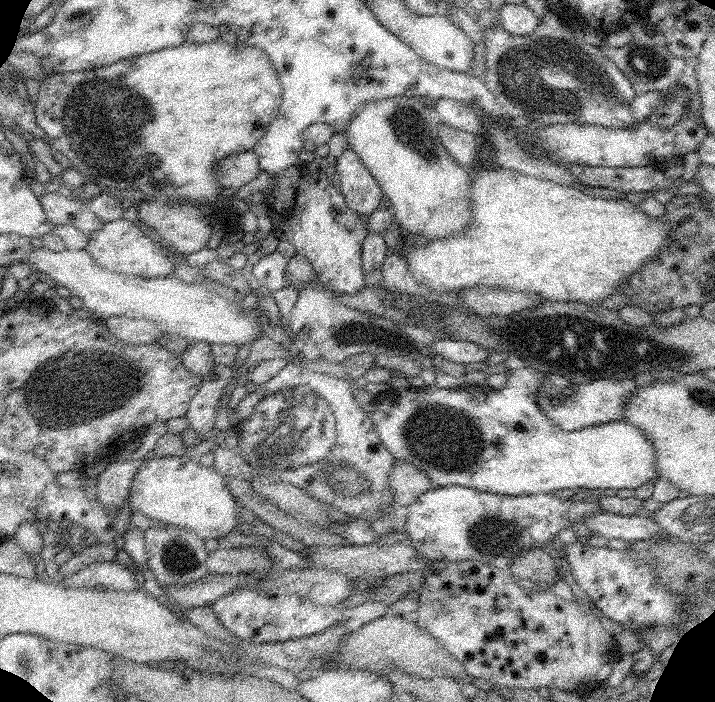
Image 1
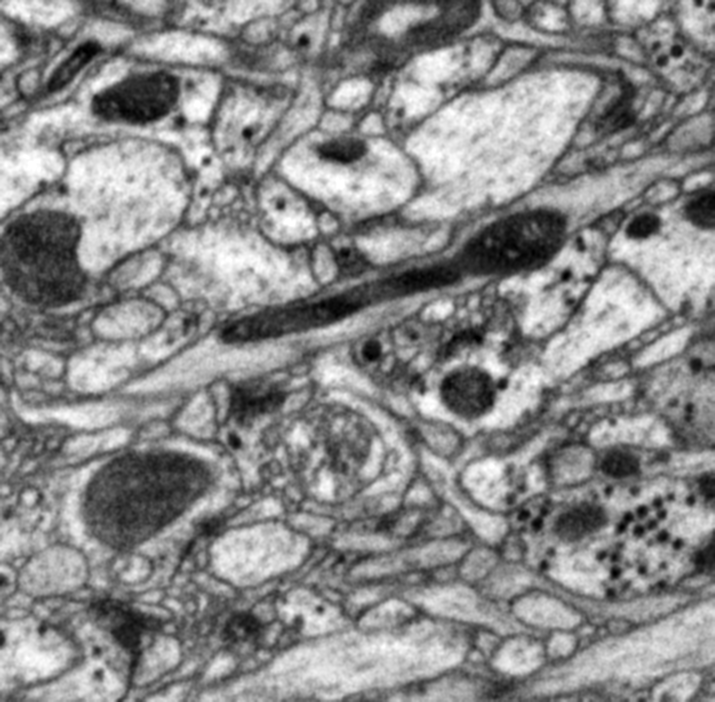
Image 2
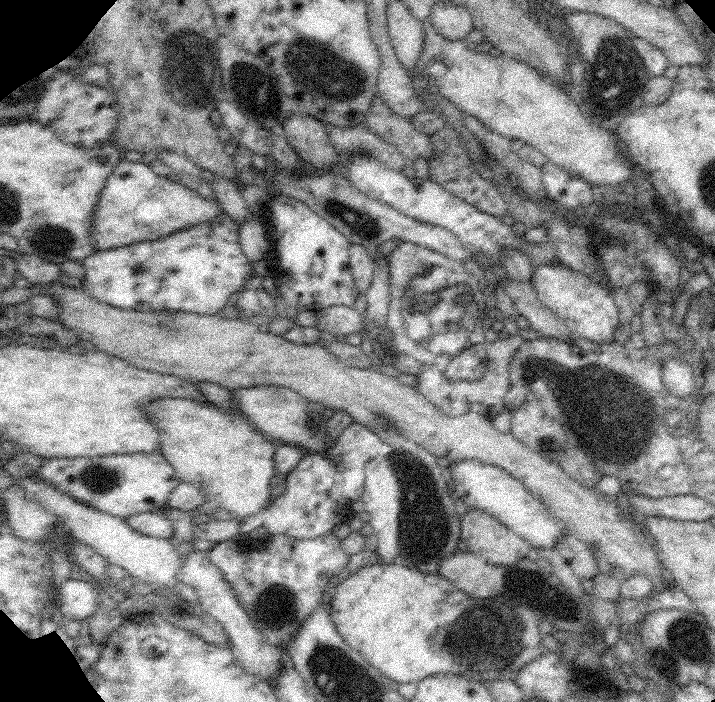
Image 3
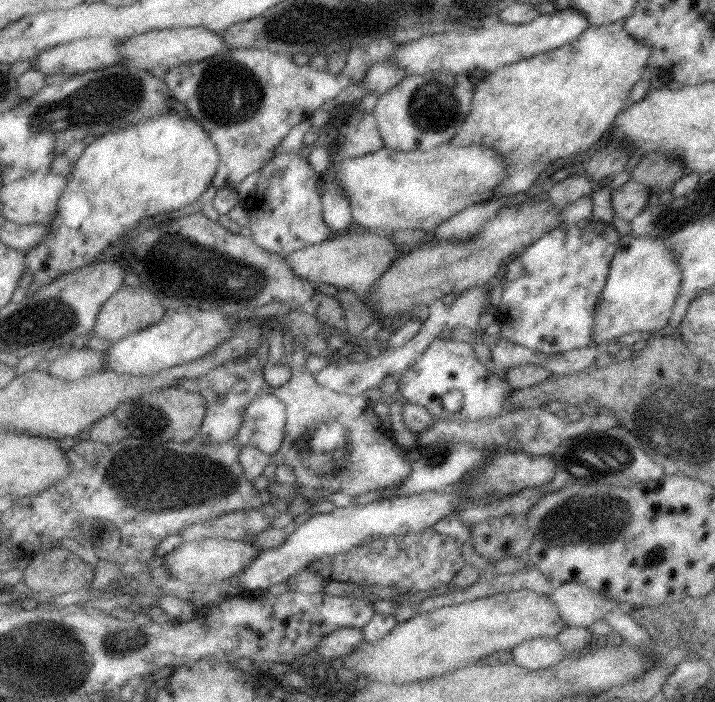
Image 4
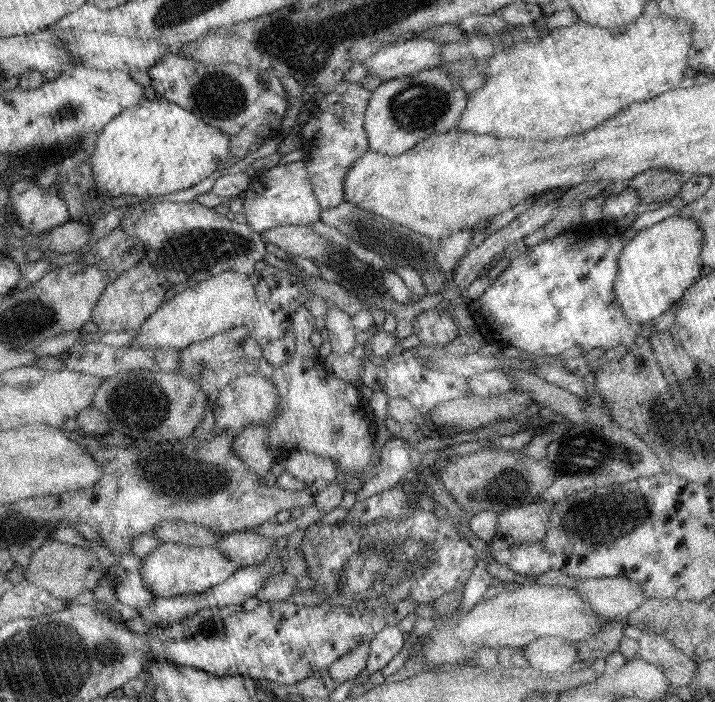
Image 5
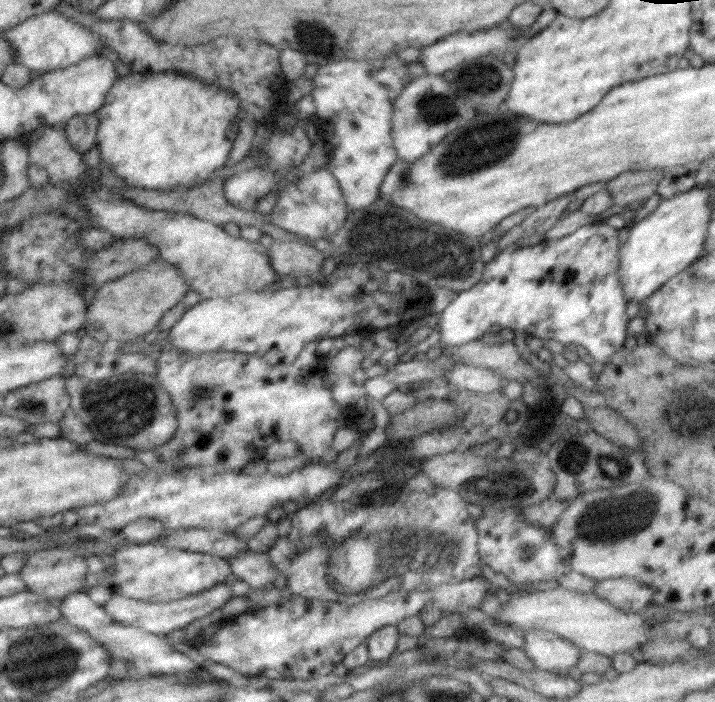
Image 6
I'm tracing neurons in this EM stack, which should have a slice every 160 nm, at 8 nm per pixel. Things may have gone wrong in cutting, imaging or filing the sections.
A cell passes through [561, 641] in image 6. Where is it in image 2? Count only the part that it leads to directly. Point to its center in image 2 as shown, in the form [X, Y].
[517, 658]

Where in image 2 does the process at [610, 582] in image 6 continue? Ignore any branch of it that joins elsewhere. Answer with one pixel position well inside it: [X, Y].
[538, 610]

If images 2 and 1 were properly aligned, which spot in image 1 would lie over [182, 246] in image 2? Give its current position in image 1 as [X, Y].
[263, 167]

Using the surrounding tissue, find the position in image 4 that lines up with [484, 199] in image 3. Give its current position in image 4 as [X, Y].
[374, 561]

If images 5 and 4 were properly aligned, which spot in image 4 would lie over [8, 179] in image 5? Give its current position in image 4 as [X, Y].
[5, 178]

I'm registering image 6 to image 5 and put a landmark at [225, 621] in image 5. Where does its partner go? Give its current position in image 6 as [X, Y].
[231, 618]

